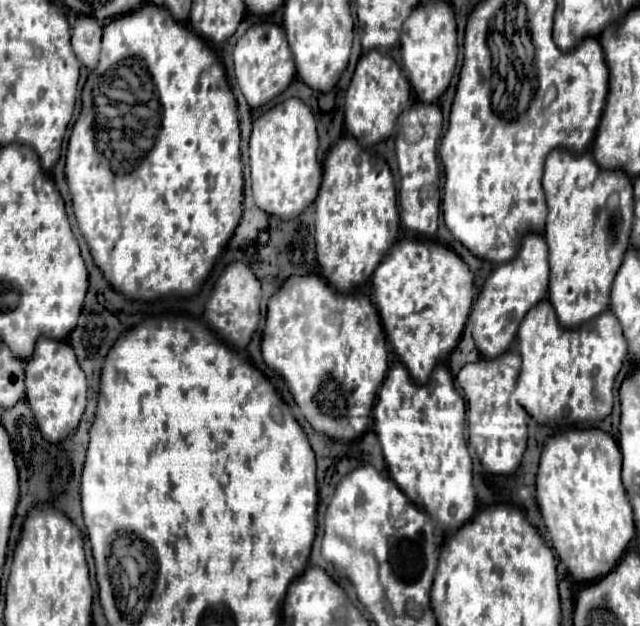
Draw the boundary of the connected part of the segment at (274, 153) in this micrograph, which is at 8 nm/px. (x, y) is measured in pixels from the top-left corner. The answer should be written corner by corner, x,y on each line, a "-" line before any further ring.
286,99
254,121
250,135
250,175
254,203
280,221
296,219
314,203
322,181
322,167
316,157
318,135
312,111
300,99

